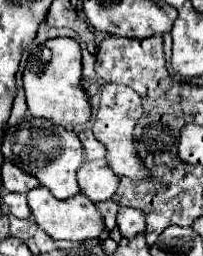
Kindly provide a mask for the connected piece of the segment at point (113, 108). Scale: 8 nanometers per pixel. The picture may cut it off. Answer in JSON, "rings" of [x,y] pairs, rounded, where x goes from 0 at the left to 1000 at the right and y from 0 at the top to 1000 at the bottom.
{"rings":[[[512,328],[493,359],[493,406],[463,445],[463,492],[453,516],[463,531],[512,563],[522,578],[522,625],[552,672],[581,688],[640,688],[640,695],[729,695],[729,656],[700,641],[700,617],[680,609],[660,578],[660,539],[650,508],[680,461],[700,453],[700,391],[690,375],[611,328]]]}

